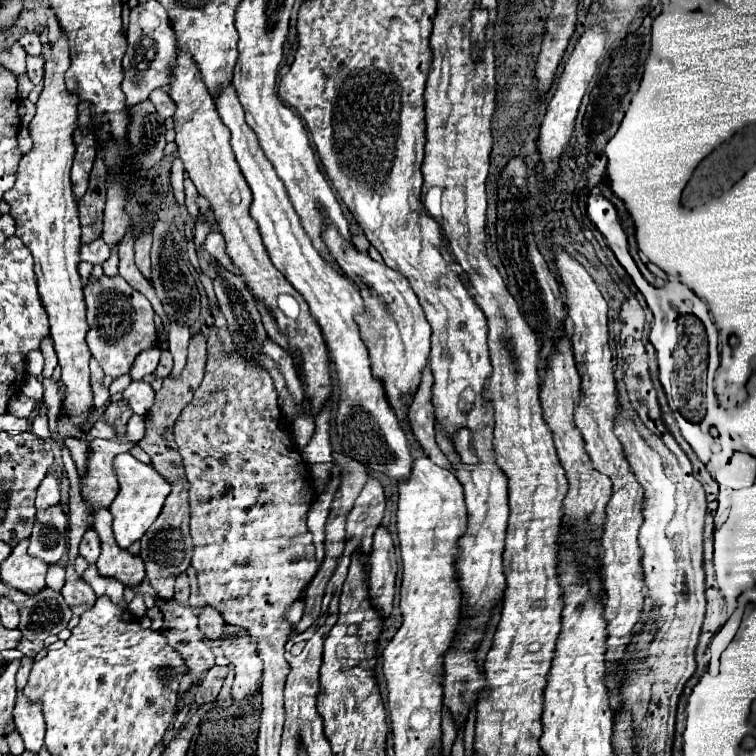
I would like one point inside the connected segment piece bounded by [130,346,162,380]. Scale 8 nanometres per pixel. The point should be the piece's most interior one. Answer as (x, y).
(146, 363)

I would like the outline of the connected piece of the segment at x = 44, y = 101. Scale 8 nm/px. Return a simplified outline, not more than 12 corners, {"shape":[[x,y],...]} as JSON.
{"shape":[[68,38],[46,58],[34,148],[4,194],[34,256],[62,408],[92,410],[80,218],[70,168],[80,98]]}

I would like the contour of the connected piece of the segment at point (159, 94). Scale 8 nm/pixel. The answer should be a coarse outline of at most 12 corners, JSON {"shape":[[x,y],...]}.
{"shape":[[154,90],[150,102],[158,114],[168,118],[174,114],[174,102],[164,90]]}

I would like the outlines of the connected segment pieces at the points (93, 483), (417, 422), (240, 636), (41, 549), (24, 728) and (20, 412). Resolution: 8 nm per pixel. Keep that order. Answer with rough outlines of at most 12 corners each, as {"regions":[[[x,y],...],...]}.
{"regions":[[[124,436],[90,442],[82,498],[90,510],[118,494],[114,458],[136,442]],[[426,368],[422,386],[410,406],[412,428],[420,446],[441,468],[454,474],[434,436],[430,402],[432,372]],[[228,626],[220,648],[234,668],[232,700],[260,692],[262,660],[248,632]],[[38,510],[28,554],[56,564],[66,552],[68,518]],[[18,694],[12,716],[26,750],[38,752],[46,732],[40,704]],[[24,394],[12,396],[8,412],[18,418],[30,418],[34,402]]]}

